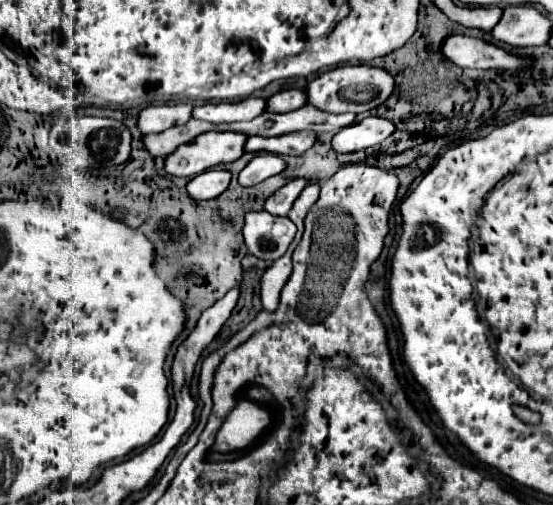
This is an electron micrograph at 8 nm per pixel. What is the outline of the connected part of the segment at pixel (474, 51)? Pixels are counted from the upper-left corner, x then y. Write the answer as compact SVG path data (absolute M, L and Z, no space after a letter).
M450 35L442 43L442 53L458 67L470 69L516 69L528 67L532 63L530 57L518 57L506 53L502 47L494 43L486 43L468 35Z

